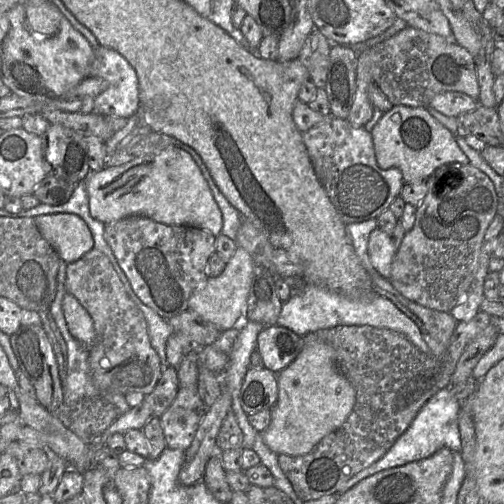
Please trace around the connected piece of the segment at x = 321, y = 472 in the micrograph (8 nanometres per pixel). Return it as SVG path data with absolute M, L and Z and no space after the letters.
M479 311L469 321L457 322L449 345L442 356L421 352L403 334L389 329L337 326L313 332L322 342L334 349L337 368L355 388L356 401L346 421L338 429L326 435L310 452L301 456L277 455L279 466L296 495L303 501L337 495L337 490L342 484L383 457L408 429L428 400L449 385L464 349L488 327L491 321L492 317L489 314Z

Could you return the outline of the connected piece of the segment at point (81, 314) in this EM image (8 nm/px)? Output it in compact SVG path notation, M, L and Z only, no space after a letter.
M68 293L63 297L62 310L70 334L89 350L95 340L90 314L74 296Z

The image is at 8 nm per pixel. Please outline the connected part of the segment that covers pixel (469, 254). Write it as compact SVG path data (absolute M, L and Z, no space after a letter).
M470 163L442 165L426 185L427 193L416 207L414 225L405 233L393 258L389 281L406 299L450 313L477 272L484 236L499 213L499 197L491 179Z

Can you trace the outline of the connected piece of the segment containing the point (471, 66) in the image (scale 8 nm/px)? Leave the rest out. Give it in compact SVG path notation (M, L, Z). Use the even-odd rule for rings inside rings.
M413 27L358 52L357 63L368 67L373 82L393 106L428 107L436 95L445 92L462 92L479 100L475 58L460 45Z

